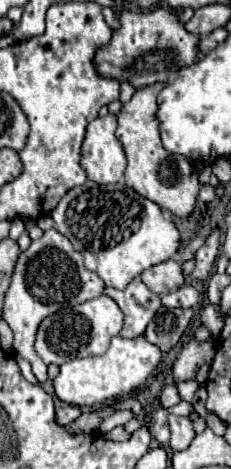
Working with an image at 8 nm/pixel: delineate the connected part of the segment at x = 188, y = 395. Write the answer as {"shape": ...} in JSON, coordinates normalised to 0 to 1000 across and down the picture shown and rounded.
{"shape":[[[792,810],[792,814],[766,814],[766,832],[775,832],[775,844],[810,857],[835,857],[844,844],[844,832],[853,832],[853,810]]]}

